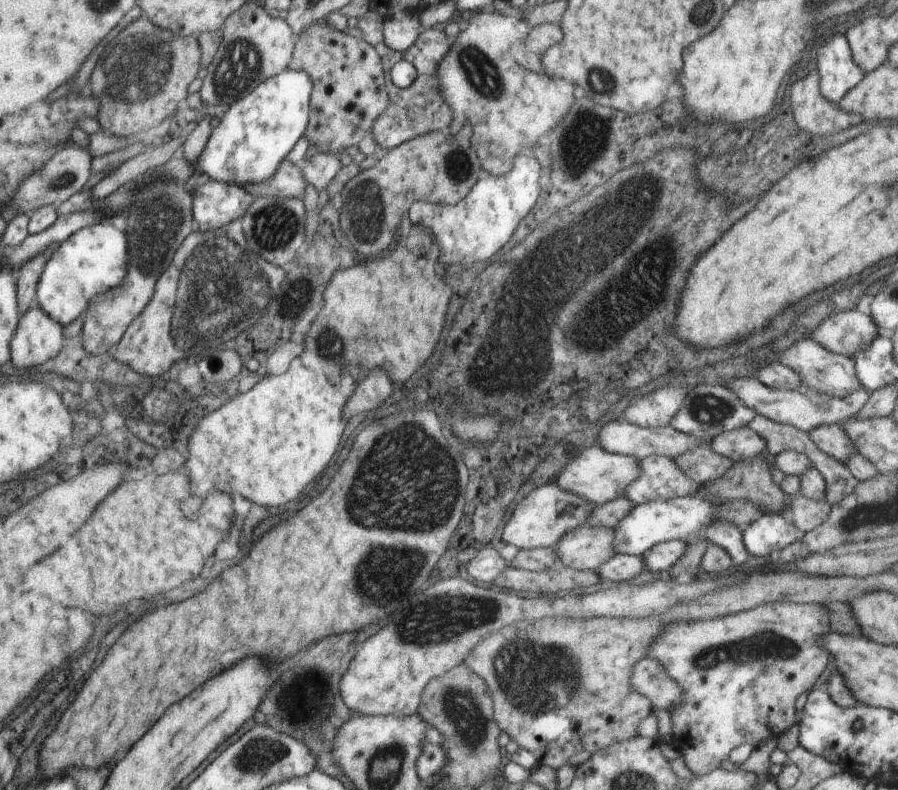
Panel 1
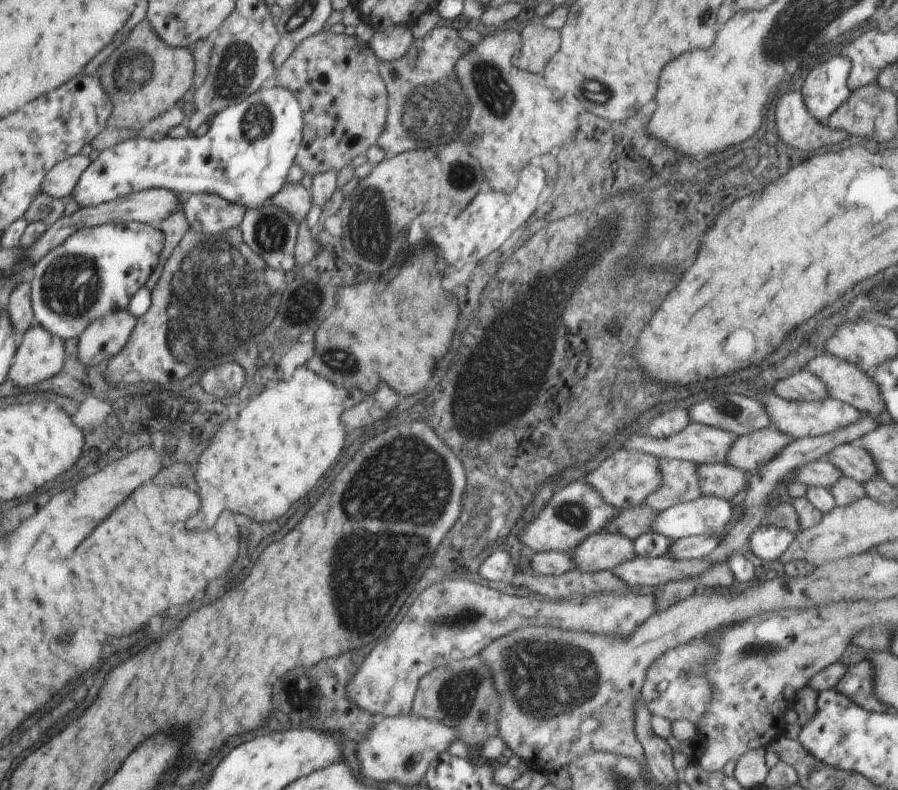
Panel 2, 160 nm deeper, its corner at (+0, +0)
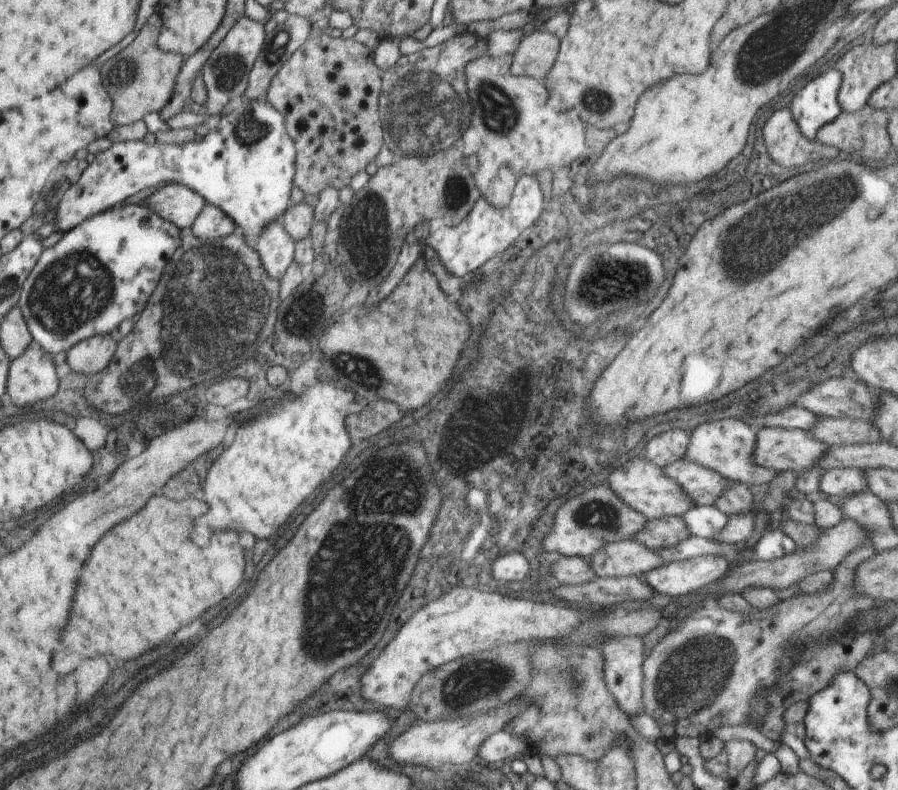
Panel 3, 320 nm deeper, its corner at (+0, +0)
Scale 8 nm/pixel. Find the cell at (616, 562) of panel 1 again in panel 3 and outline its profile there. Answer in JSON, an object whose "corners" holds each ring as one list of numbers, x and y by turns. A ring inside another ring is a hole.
{"corners":[[702,555,666,563,644,573,642,580,660,594,682,597,717,582,729,568,723,557]]}

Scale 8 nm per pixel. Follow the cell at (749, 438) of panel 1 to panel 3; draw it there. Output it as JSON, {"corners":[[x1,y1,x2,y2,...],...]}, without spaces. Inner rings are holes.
{"corners":[[762,427,757,431,757,442,755,443,755,453,753,461,760,467,776,469,779,472,787,472,796,475,794,485,794,496,805,496,806,494,816,494,819,490,819,480,823,474,830,469,816,467,825,453,829,450,829,445,817,439,810,430,785,429,780,427]]}

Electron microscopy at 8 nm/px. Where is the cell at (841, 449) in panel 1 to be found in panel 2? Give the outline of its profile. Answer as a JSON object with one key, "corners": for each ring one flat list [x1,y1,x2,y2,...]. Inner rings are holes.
{"corners":[[858,443,836,447,826,455,826,460,834,463,844,476,858,483,863,484,880,475,873,456]]}

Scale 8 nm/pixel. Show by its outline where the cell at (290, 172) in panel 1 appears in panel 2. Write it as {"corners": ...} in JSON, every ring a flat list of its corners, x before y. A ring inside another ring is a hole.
{"corners":[[286,182,283,189,271,200,274,205,291,215,298,224,306,219,313,205,310,191,300,182,296,184]]}

